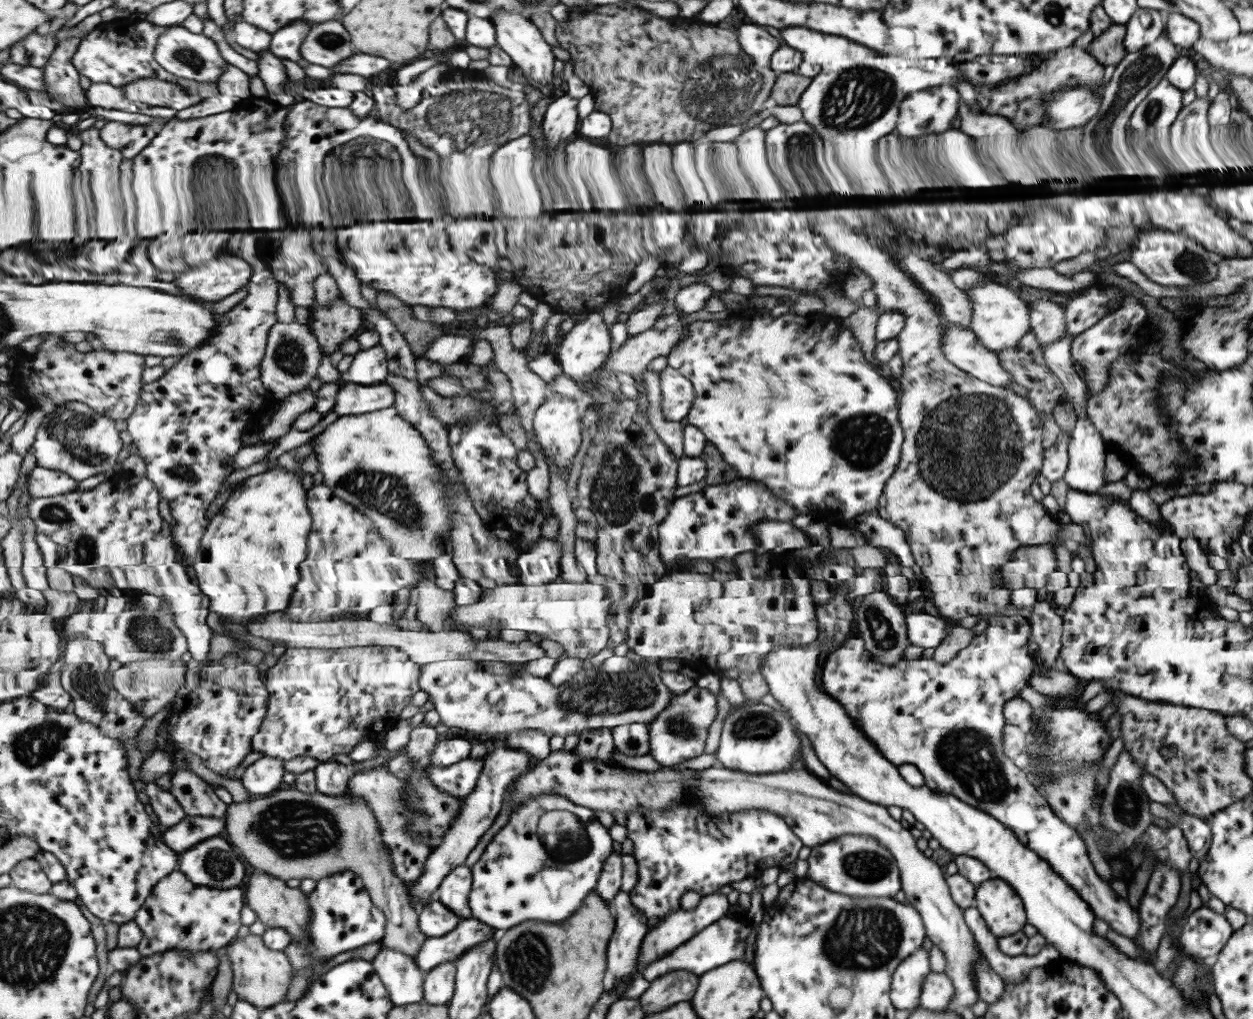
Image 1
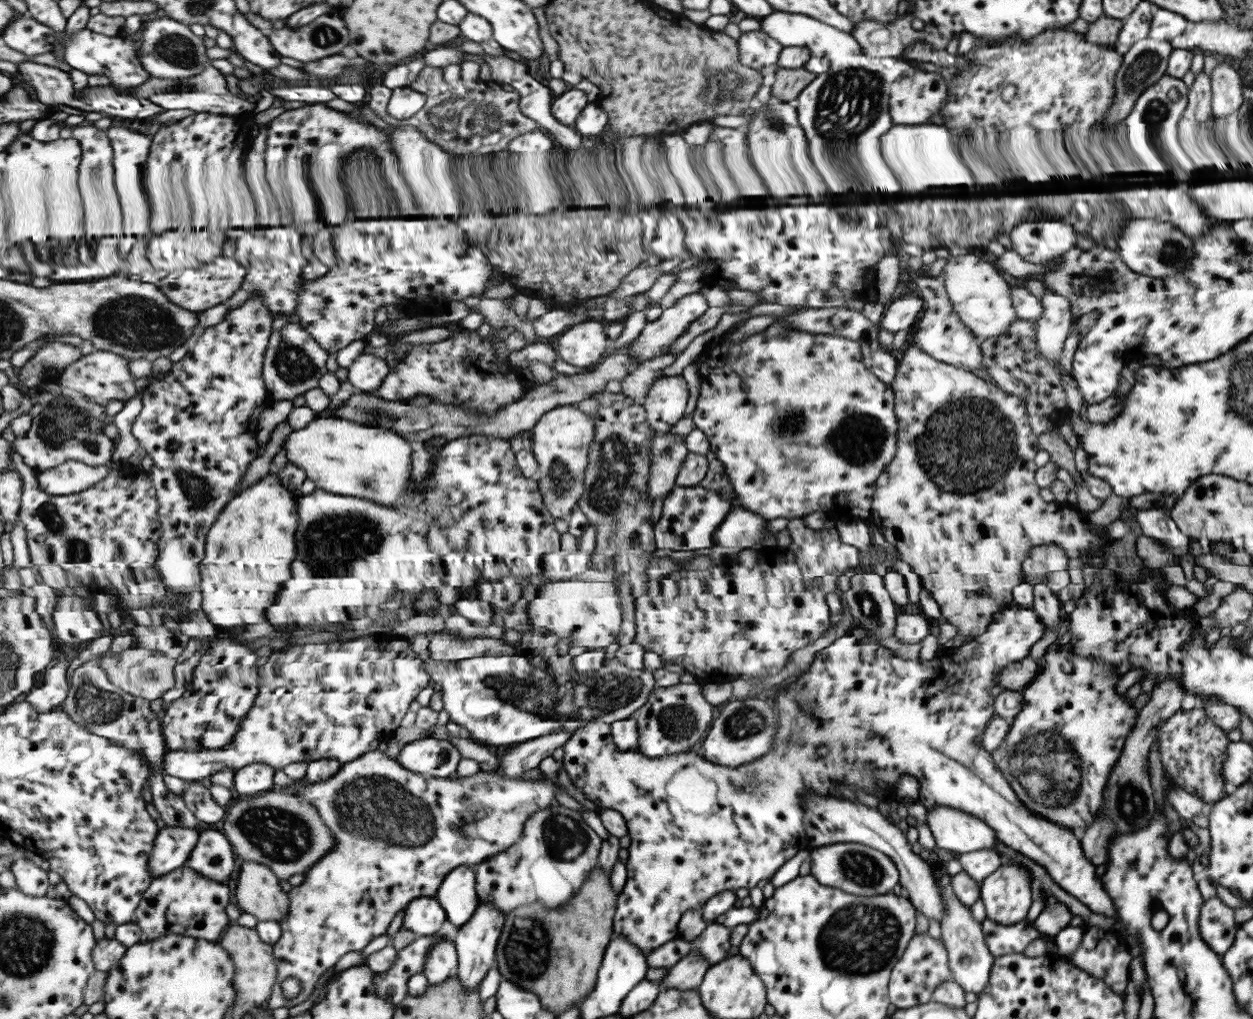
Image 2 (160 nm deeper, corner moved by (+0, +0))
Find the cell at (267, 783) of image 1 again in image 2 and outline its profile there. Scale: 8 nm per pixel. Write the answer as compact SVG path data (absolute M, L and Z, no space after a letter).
M255 763L240 768L234 775L236 799L253 798L273 791L276 768L265 763Z

